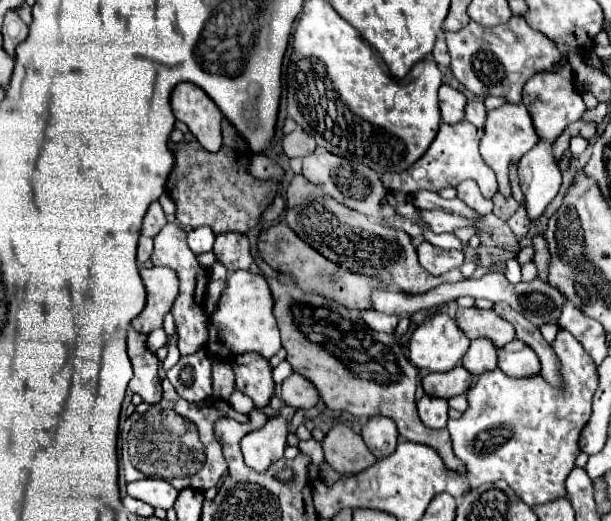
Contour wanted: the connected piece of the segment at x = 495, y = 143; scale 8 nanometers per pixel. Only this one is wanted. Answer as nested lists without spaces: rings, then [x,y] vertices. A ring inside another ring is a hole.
[[[504,103],[498,109],[488,111],[488,119],[484,125],[484,137],[480,141],[480,155],[482,159],[494,169],[498,177],[498,187],[504,197],[510,197],[510,185],[508,185],[508,165],[512,161],[518,161],[526,151],[530,151],[538,143],[538,133],[534,131],[534,123],[530,119],[530,113],[524,105],[510,105]]]

